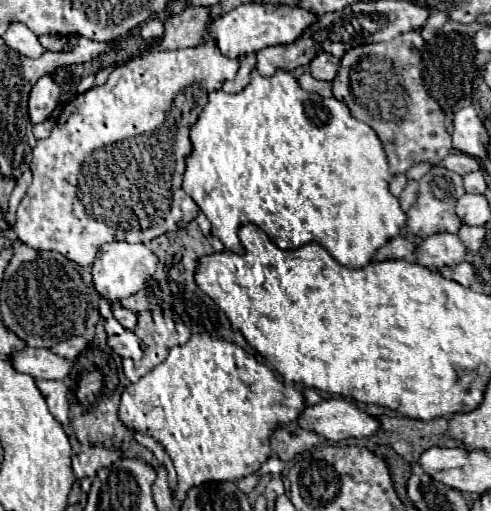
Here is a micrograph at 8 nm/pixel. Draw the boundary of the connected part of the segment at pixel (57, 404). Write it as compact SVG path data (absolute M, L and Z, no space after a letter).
M36 380L37 388L41 390L51 414L63 424L69 424L69 398L67 398L67 386L62 381Z

